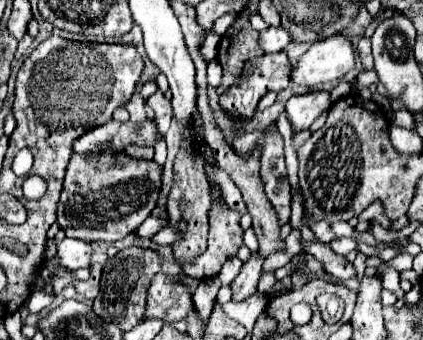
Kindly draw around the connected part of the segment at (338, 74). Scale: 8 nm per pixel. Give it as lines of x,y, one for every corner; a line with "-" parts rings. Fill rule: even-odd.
335,35
317,41
301,55
295,69
291,69
291,81
303,87
311,87
323,81
341,79
355,65
355,51
347,37

